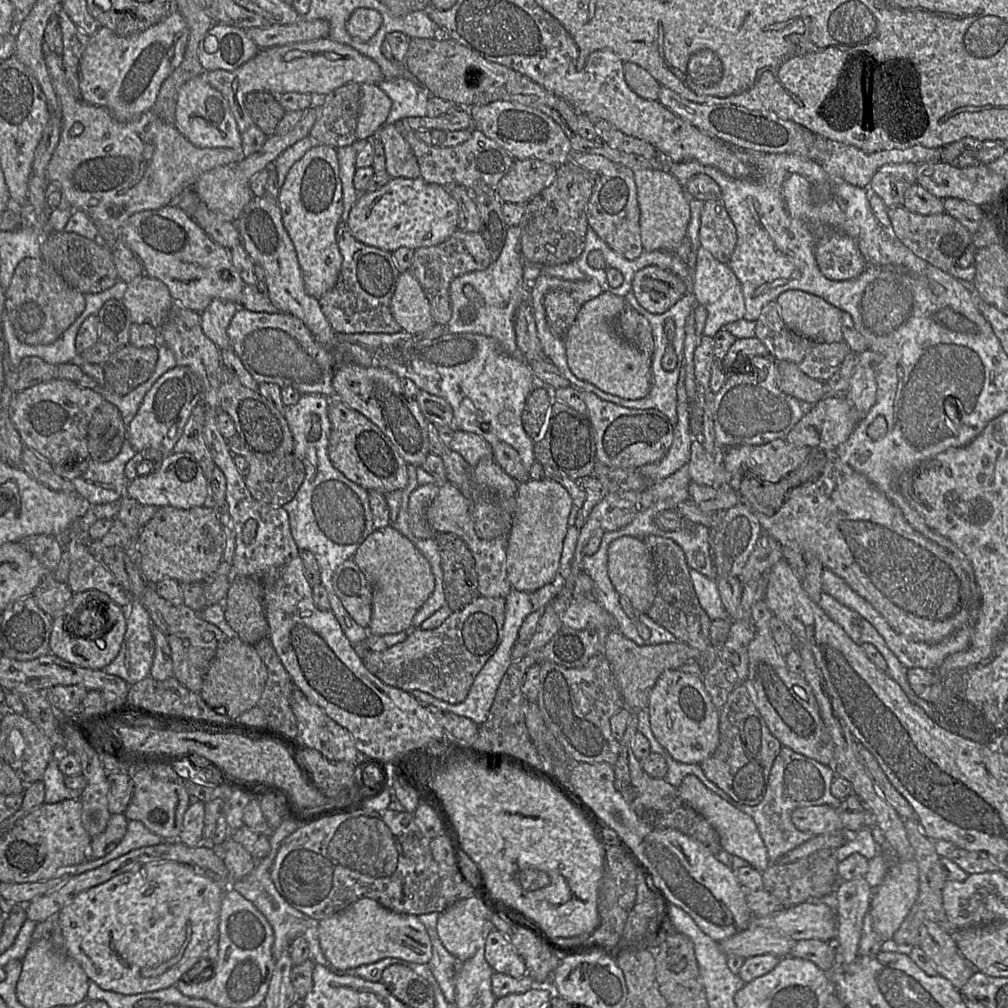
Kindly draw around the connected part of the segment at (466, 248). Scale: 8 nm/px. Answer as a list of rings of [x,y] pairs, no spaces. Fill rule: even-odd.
[[[458,229],[451,237],[437,246],[415,250],[409,271],[423,288],[436,324],[446,326],[452,317],[449,292],[452,280],[466,273],[484,271],[492,262],[490,252],[480,231],[464,232]]]

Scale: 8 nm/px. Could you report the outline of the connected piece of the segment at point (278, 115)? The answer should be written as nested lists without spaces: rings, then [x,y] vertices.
[[[250,92],[245,98],[244,106],[253,125],[268,137],[275,135],[277,125],[286,114],[278,97],[268,92]]]

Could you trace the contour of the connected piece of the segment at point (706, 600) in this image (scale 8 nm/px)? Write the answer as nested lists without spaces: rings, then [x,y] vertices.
[[[691,569],[690,576],[700,605],[709,618],[712,621],[729,619],[728,612],[723,605],[716,581],[703,575],[697,569]]]

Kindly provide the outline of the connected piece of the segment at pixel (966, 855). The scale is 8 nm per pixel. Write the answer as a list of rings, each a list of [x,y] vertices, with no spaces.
[[[944,840],[934,842],[934,847],[940,858],[951,860],[969,875],[1000,871],[996,860],[986,852],[967,851]]]

